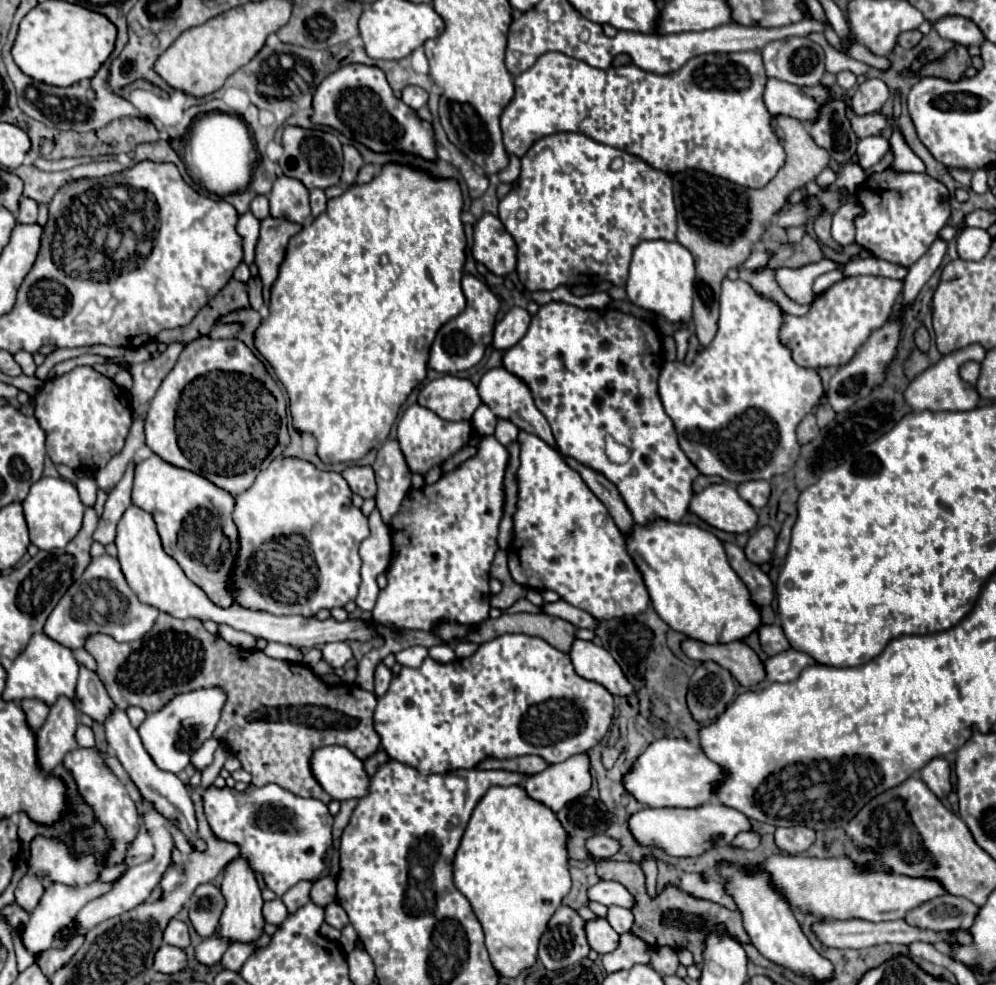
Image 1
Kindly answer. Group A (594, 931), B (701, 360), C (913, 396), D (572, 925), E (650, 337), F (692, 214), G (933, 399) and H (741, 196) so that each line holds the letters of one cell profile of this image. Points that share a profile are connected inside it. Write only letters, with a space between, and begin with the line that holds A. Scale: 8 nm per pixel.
A
B
C G
D
E
F H

